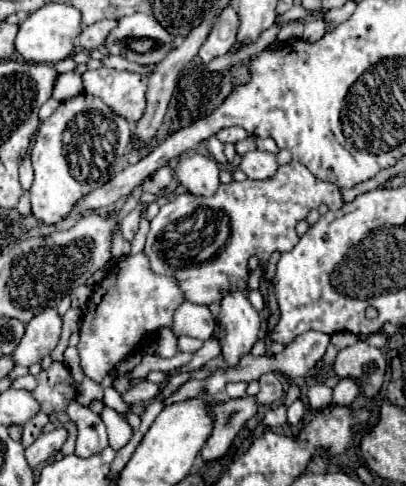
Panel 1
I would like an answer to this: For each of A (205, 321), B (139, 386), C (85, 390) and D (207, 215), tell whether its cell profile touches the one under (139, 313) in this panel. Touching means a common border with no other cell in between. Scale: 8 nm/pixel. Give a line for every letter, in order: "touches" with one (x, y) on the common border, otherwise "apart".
A: touches (173, 313)
B: apart
C: touches (91, 378)
D: touches (164, 275)

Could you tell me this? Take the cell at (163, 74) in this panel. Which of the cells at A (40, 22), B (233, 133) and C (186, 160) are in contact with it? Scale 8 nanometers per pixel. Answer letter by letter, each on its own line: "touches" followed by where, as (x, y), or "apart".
A: apart
B: apart
C: apart

